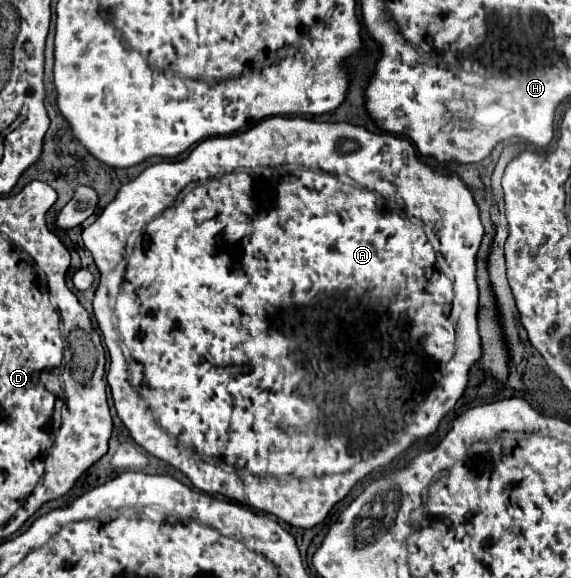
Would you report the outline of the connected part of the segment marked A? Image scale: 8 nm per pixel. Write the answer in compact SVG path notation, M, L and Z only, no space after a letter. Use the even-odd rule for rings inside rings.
M279 116L279 118L267 118L267 120L259 122L255 128L251 128L251 130L247 130L247 132L241 132L241 134L219 136L219 138L207 138L207 140L203 140L203 142L201 142L185 160L153 164L153 166L149 166L145 172L141 172L135 180L131 180L131 182L127 182L125 186L121 186L121 190L117 192L115 200L97 216L97 220L95 220L89 228L83 230L83 242L85 242L85 246L89 248L89 252L93 254L93 260L95 260L95 264L97 264L99 272L101 272L101 284L99 284L99 288L97 288L97 292L95 292L92 305L94 317L97 318L98 327L104 338L104 344L109 347L111 364L107 374L107 382L109 382L109 386L111 386L115 410L117 410L119 418L123 420L123 424L129 428L133 440L135 440L141 448L145 448L149 454L153 454L153 456L157 456L157 458L169 462L169 464L175 466L177 470L181 470L181 472L183 472L183 474L185 474L201 492L213 494L213 496L225 496L225 498L229 498L229 500L233 500L233 502L239 502L239 504L245 504L245 506L249 506L249 508L255 508L255 510L273 514L273 516L277 516L279 520L283 520L283 522L287 522L287 524L291 524L291 526L313 528L315 524L323 522L325 516L329 514L329 510L349 494L349 490L355 486L355 482L357 482L359 478L367 476L367 474L373 472L375 468L389 466L389 464L393 462L393 458L397 458L403 450L407 450L407 448L411 446L411 442L415 442L417 438L429 436L429 434L439 426L441 418L443 418L443 416L455 406L455 402L461 398L461 394L463 394L463 390L465 390L465 386L467 386L469 368L471 368L471 366L479 360L479 356L481 356L481 338L479 338L477 318L479 309L479 292L476 282L477 259L475 258L477 257L479 244L481 244L481 238L483 238L483 224L481 224L481 220L479 220L479 208L477 208L477 204L475 204L475 200L473 200L473 196L471 196L471 190L465 186L465 182L463 182L457 174L443 174L443 172L431 170L427 164L421 162L421 158L417 156L417 152L415 152L415 148L411 146L411 142L405 140L405 138L401 138L401 136L383 134L383 132L369 132L369 130L365 130L365 128L361 128L361 126L353 126L353 124L345 124L345 122L333 124L333 122L315 122L315 120L307 120L307 118L287 118L287 116L281 118L281 116ZM398 207L403 209L403 212L397 210ZM143 224L149 226L149 254L129 254L129 258L127 258L127 270L125 270L127 274L123 276L123 282L121 282L121 288L119 288L119 296L117 296L117 304L111 306L109 296L107 296L107 274L113 272L113 270L117 268L117 264L125 258L125 244L127 244L129 234L131 234L133 230L139 230ZM437 256L442 257L443 260L445 259L447 264L449 264L449 267L435 267L442 266L442 264L438 264L440 261L437 259ZM463 342L471 342L471 348L463 348ZM411 348L423 348L423 354L431 356L437 364L447 364L447 360L453 356L453 358L449 360L449 364L447 364L447 374L440 380L442 387L433 387L435 384L425 384L425 386L421 386L421 372L419 372L419 364L417 364L417 362L419 362L419 356L417 356L417 358L413 356L413 362L411 362ZM301 370L303 370L303 402L301 402ZM349 370L351 370L351 406L349 406ZM317 376L319 376L319 416L317 416Z

